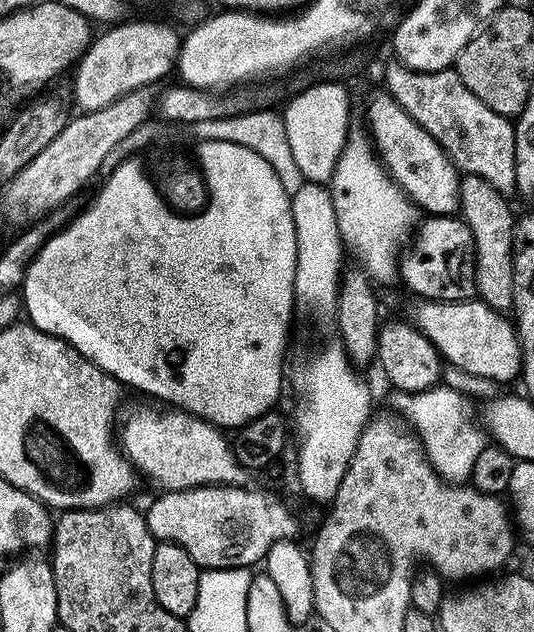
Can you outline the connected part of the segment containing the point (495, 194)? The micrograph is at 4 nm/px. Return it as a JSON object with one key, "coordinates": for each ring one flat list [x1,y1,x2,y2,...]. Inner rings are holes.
{"coordinates":[[465,176,461,182,460,215,471,226,477,242,477,296,498,310,514,307,513,230,515,215,509,209,506,193,478,176]]}

